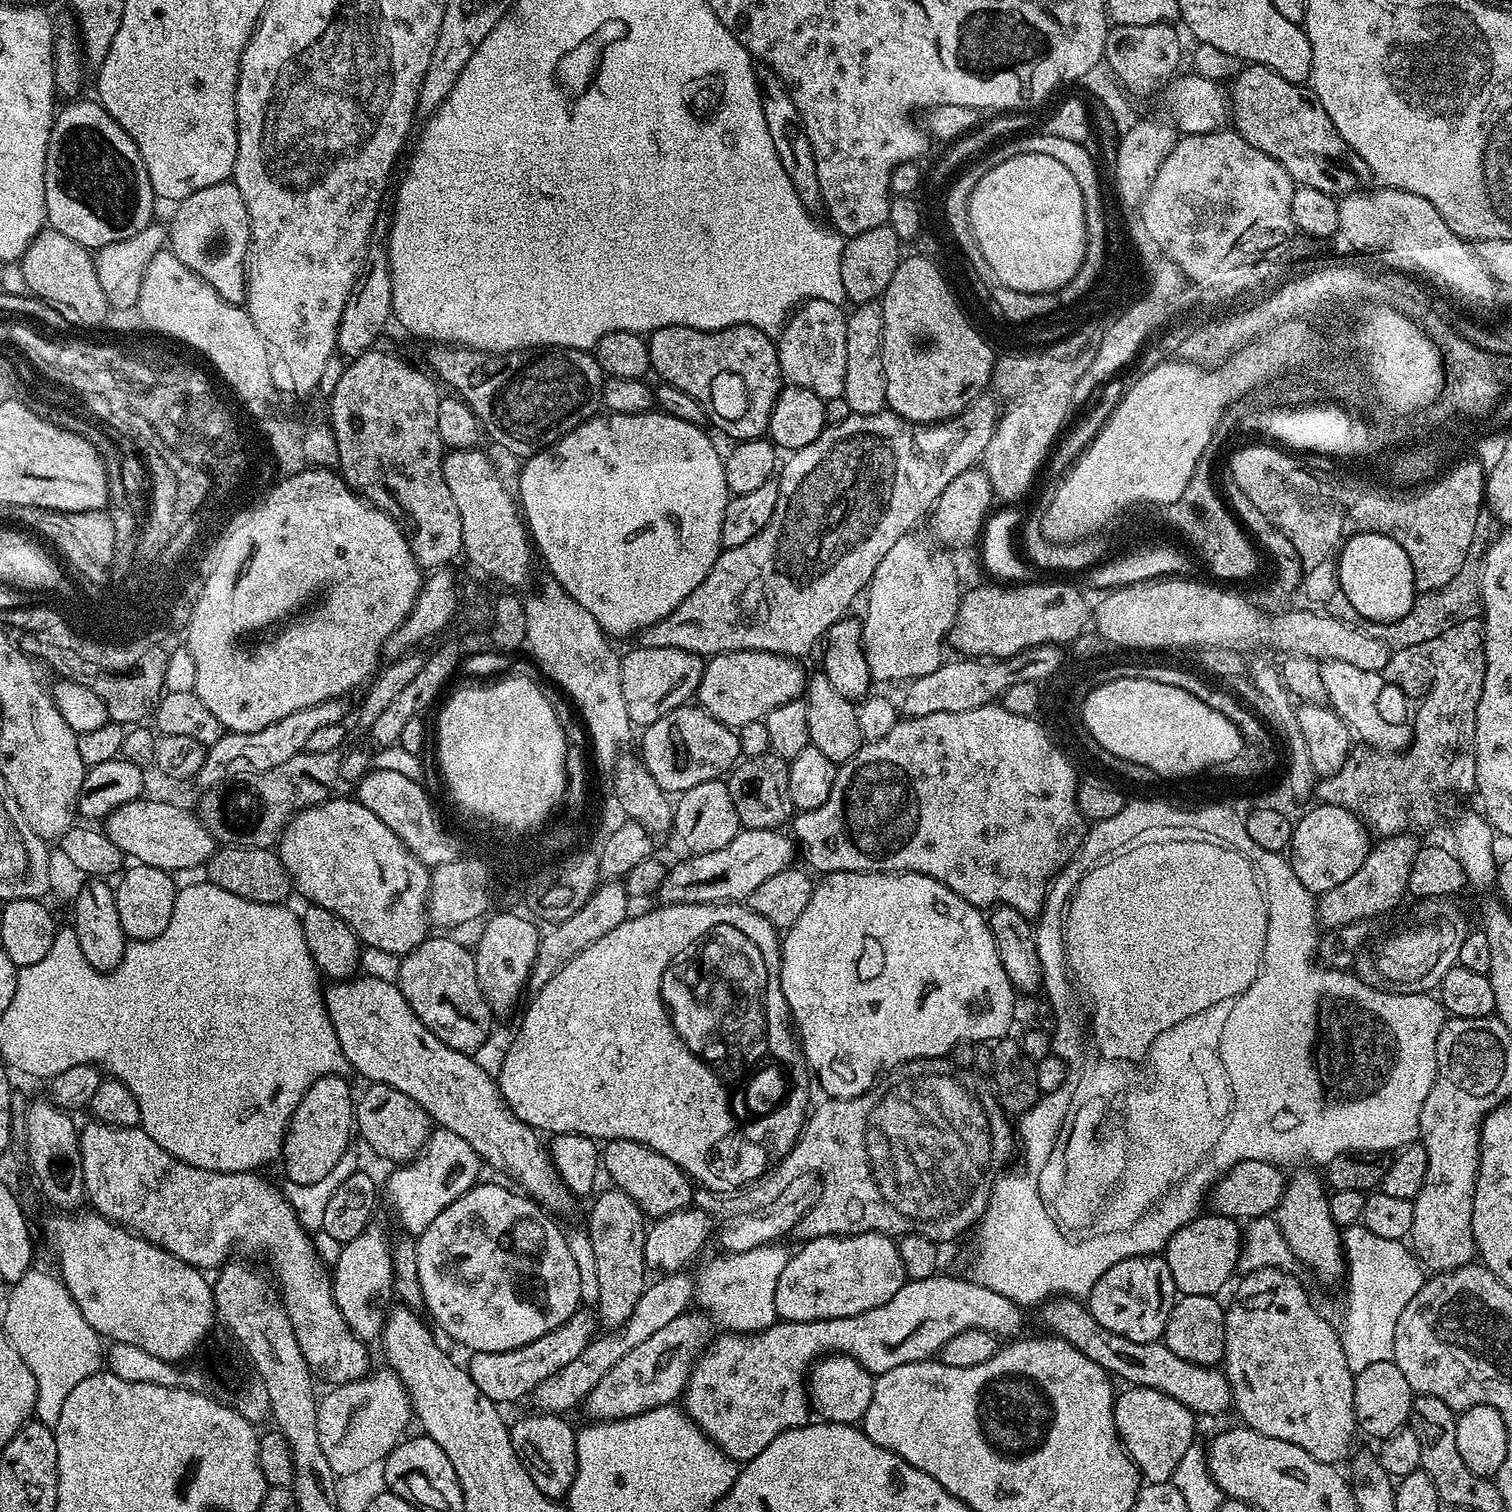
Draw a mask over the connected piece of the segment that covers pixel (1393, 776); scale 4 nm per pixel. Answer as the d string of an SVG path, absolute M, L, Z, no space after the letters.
M1476 618L1422 646L1395 649L1383 675L1397 680L1406 695L1424 696L1416 712L1414 739L1403 754L1352 750L1340 772L1317 783L1315 799L1350 810L1380 838L1430 827L1443 792L1476 792L1476 711L1485 674L1484 630Z

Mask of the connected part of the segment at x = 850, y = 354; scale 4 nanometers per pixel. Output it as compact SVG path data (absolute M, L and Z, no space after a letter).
M879 303L862 304L847 313L846 330L846 386L844 397L857 416L885 411L886 378L882 350L884 349L884 309Z

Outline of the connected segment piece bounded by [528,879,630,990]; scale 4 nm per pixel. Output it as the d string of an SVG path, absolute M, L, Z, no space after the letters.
M623 879L607 880L596 889L595 895L582 908L570 914L570 918L566 918L560 924L551 925L547 929L549 932L545 931L540 937L538 954L532 967L532 977L528 979L528 988L539 990L542 986L546 986L546 982L550 982L550 978L554 978L554 974L558 974L568 962L578 958L582 950L598 942L598 938L610 934L614 926L622 926L622 922L630 916L628 903L630 897L627 883Z

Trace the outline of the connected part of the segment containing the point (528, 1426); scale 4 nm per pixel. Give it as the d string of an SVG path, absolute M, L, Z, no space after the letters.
M537 1411L536 1416L524 1416L517 1424L511 1425L510 1431L514 1450L526 1466L534 1486L542 1490L550 1499L559 1501L567 1497L570 1486L576 1477L576 1433L575 1427L567 1424L563 1415L554 1412Z

